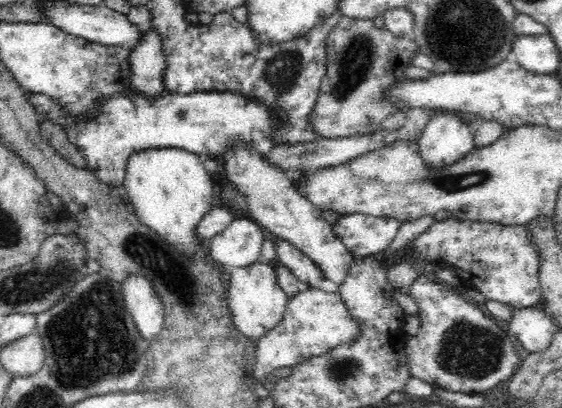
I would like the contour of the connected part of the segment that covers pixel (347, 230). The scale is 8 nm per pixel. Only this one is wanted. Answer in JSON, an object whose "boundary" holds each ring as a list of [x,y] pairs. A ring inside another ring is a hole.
{"boundary":[[[368,214],[342,215],[333,225],[334,236],[356,259],[379,255],[390,246],[402,222]]]}

